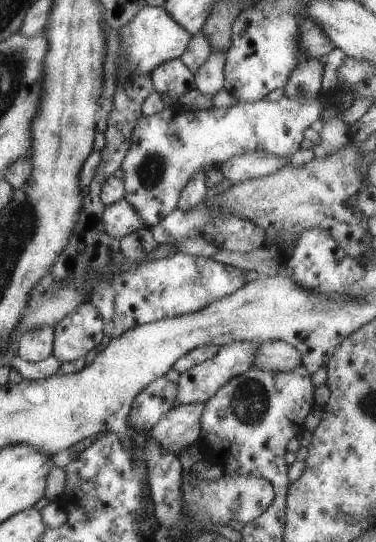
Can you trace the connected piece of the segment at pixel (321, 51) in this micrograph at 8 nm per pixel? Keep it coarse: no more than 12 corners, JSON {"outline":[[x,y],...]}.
{"outline":[[304,17],[299,49],[304,58],[324,59],[334,48],[321,26]]}

